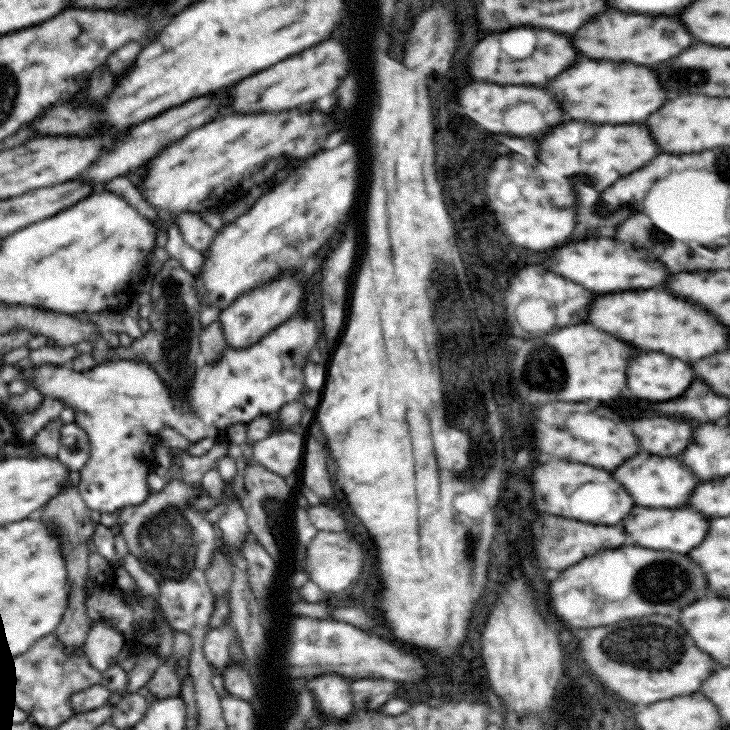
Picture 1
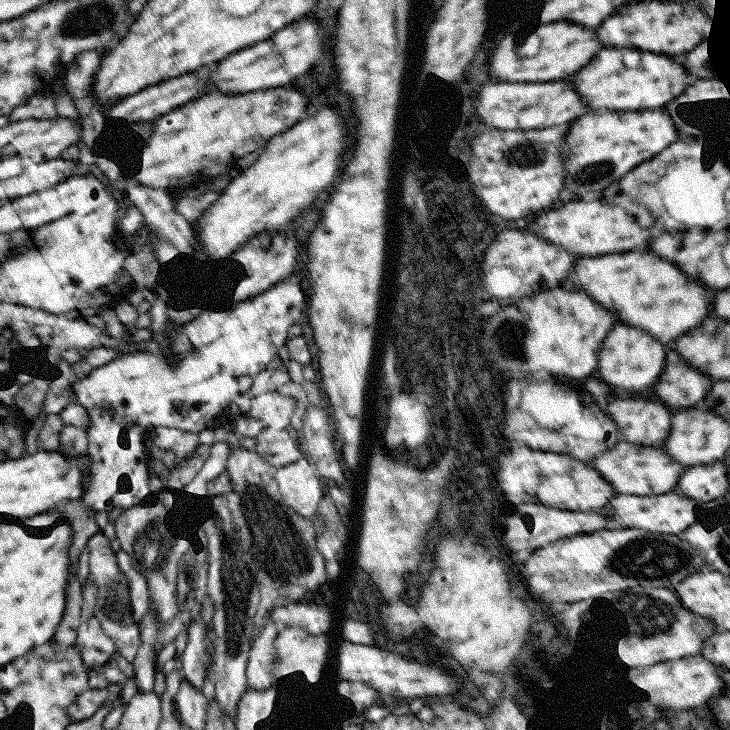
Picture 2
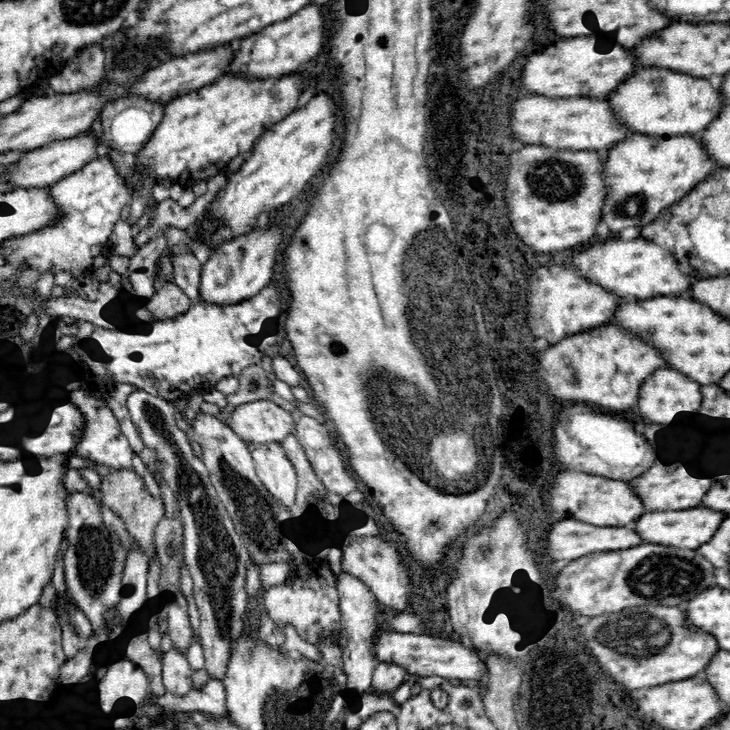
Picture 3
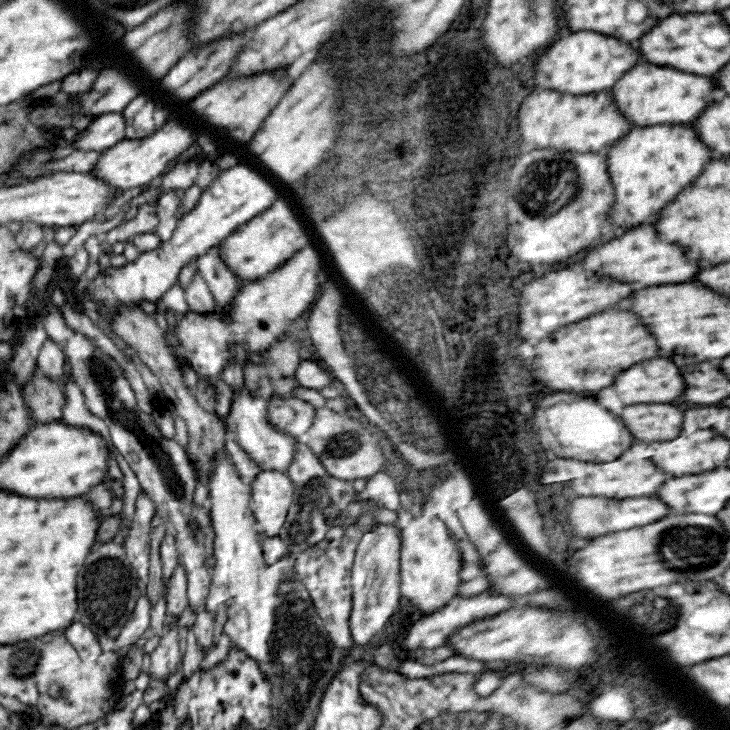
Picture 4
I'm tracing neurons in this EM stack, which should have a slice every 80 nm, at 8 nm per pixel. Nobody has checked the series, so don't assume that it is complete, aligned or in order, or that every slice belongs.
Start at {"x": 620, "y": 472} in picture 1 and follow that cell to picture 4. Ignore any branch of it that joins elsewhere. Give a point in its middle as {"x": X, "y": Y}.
{"x": 695, "y": 451}

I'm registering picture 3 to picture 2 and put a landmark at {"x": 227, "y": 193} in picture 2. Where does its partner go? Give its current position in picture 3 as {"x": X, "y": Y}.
{"x": 210, "y": 200}

